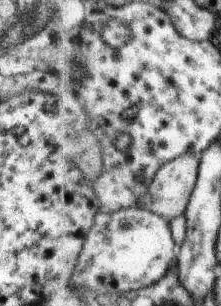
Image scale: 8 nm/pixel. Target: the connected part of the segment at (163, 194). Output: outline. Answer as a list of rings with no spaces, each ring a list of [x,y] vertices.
[[[187,153],[159,170],[153,186],[143,198],[143,207],[172,221],[186,216],[198,186],[202,158]]]

